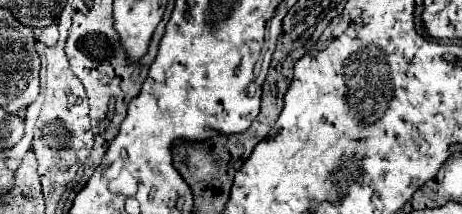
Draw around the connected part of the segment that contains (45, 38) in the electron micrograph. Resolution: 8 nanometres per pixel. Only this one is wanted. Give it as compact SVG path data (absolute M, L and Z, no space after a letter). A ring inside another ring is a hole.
M50 24L50 26L42 28L42 30L38 32L38 40L40 40L42 44L46 44L46 46L56 44L56 40L58 40L58 26L56 26L56 24Z

